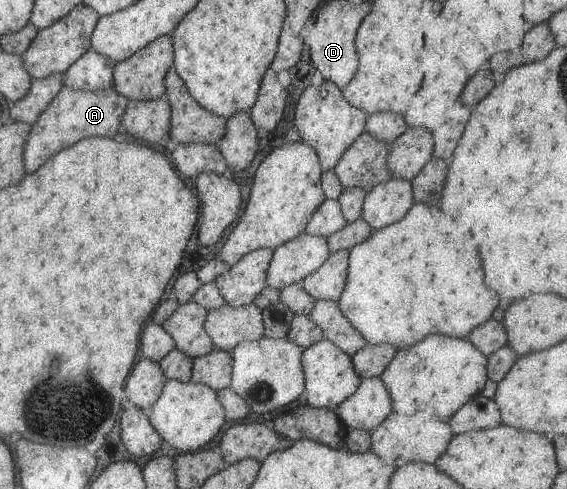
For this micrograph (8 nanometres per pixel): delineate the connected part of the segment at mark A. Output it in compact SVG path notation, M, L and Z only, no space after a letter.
M64 86L54 98L54 102L33 125L30 139L26 144L26 171L28 174L38 171L49 158L61 150L73 146L80 140L91 137L113 138L123 124L128 104L128 96L122 95L114 86L96 91L78 91Z

